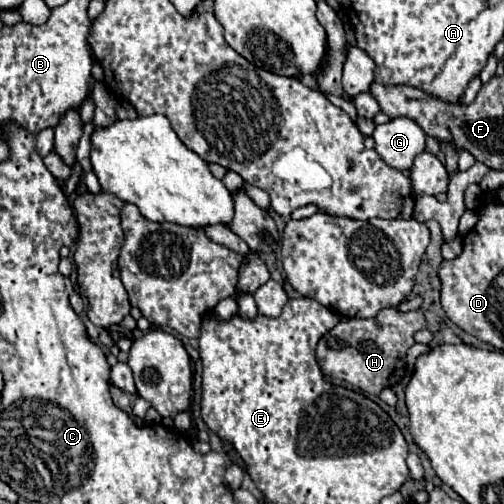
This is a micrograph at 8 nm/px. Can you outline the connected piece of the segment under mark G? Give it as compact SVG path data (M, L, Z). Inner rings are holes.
M407 117L391 119L385 125L377 125L373 139L379 157L397 171L409 171L415 157L425 151L423 129Z

